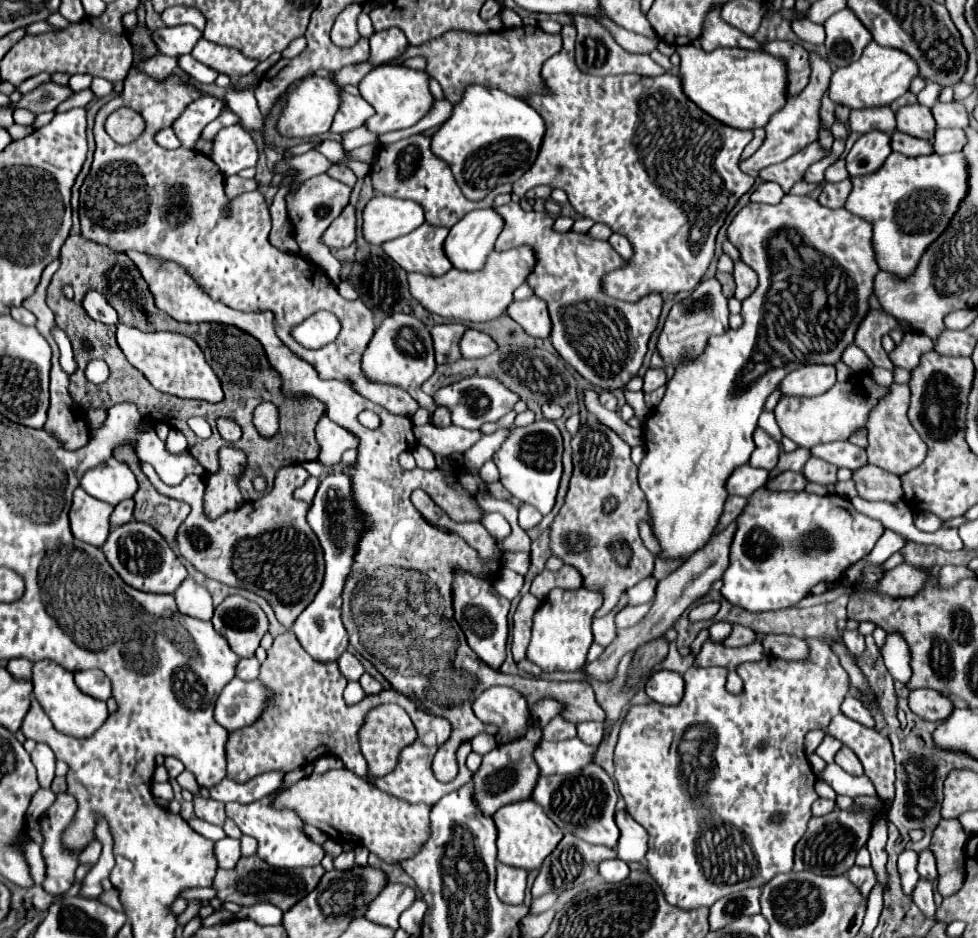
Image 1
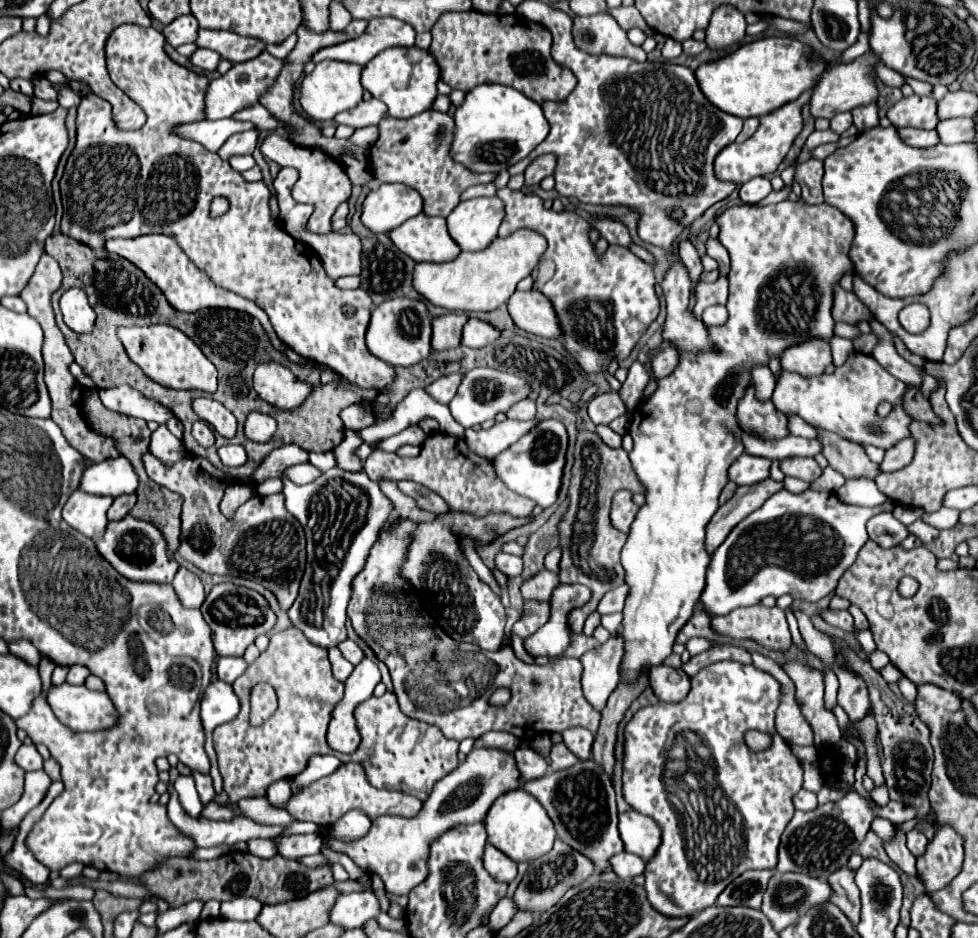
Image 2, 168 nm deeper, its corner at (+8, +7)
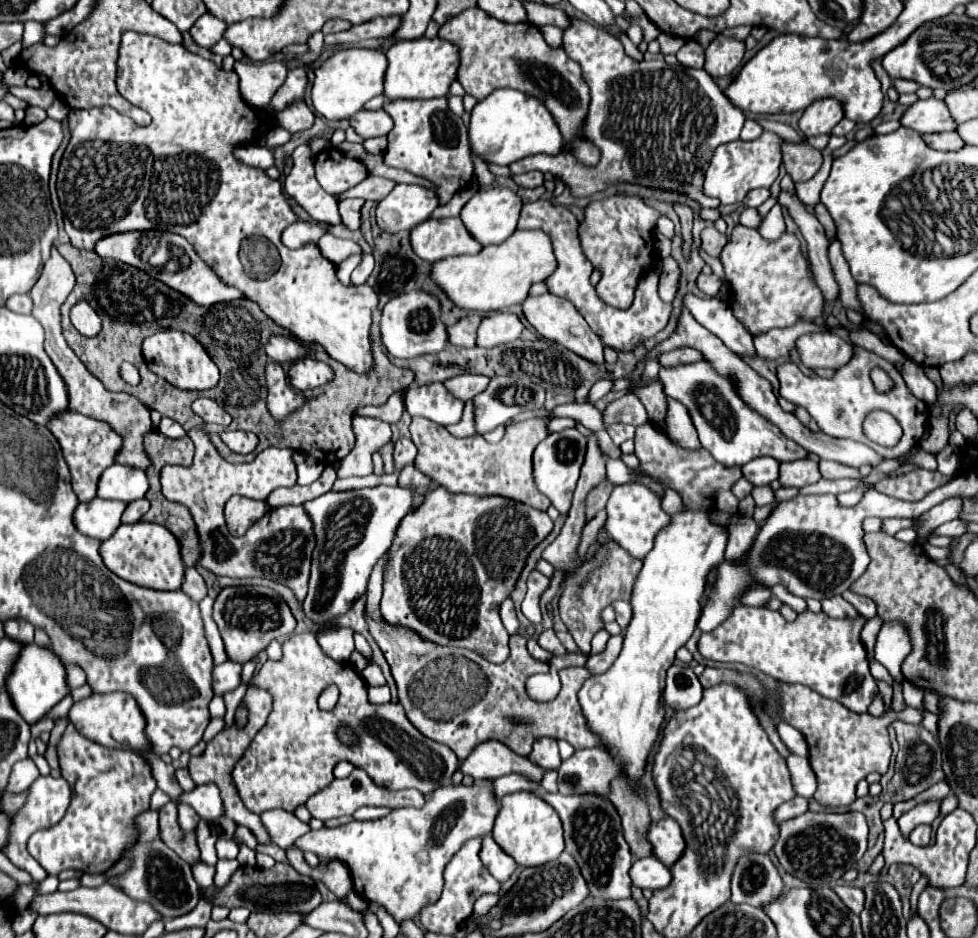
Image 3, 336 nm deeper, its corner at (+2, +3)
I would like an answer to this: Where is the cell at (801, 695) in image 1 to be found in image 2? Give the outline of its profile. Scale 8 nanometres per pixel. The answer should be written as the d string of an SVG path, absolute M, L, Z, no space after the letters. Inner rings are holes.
M716 662L710 664L708 668L700 670L694 678L692 678L692 690L690 694L682 700L682 702L658 702L654 706L646 706L642 710L638 710L634 714L634 718L628 722L626 726L626 748L624 748L624 798L626 802L642 812L652 816L660 828L662 828L662 844L656 852L656 856L648 862L648 872L646 872L646 892L648 892L648 902L652 904L652 908L656 912L660 912L666 918L688 918L694 916L696 912L712 906L716 902L716 898L722 894L722 890L736 878L740 876L740 872L746 872L748 868L774 868L776 866L776 848L780 844L780 836L790 820L790 816L794 814L794 804L792 804L792 796L802 788L802 768L798 758L790 752L790 748L786 748L784 738L778 732L772 732L774 726L774 714L780 702L780 684L766 672L758 670L756 666L744 666L740 662ZM748 730L760 730L772 736L770 748L760 750L760 752L752 752L746 742L744 742L744 734ZM672 742L672 744L670 744ZM670 750L674 750L674 754L670 754ZM704 760L710 760L712 768L704 768ZM676 796L676 798L674 798ZM696 820L696 822L694 822Z

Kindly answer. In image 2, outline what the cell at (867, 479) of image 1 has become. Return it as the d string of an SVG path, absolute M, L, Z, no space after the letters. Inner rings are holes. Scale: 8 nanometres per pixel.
M816 428L816 432L818 432L818 442L822 444L824 458L844 478L866 476L866 478L874 480L880 474L878 464L870 462L870 458L866 456L866 452L860 444L844 440L842 436L836 436L822 428Z

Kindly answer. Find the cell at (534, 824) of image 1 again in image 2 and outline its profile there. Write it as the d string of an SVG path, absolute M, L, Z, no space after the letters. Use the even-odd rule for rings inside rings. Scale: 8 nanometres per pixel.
M522 788L502 794L488 810L484 824L488 832L488 842L498 850L502 850L514 862L532 862L544 856L552 848L556 838L554 824L546 814L546 810L542 808L542 804L536 802L532 796L528 796L528 792L524 792Z

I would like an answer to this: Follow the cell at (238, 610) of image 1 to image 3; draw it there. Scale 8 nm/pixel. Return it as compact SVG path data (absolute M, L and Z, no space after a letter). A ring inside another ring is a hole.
M262 586L222 588L214 602L214 620L222 634L228 658L238 664L252 660L272 640L288 636L296 626L296 620L290 612L288 604L280 598L280 594L270 596L270 590L262 588Z

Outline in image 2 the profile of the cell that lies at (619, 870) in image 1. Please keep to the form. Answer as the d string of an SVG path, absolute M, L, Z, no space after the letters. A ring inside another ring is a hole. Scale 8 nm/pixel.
M620 852L612 858L612 868L614 872L620 876L620 878L634 878L634 876L640 876L644 874L646 870L646 862L636 856L636 854L630 854L630 852Z

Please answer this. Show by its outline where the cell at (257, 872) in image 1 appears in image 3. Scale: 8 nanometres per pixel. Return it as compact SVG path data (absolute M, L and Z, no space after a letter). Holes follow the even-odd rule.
M276 862L270 870L262 870L256 866L240 866L234 876L222 888L214 888L214 884L206 890L200 890L202 898L208 898L214 906L236 908L244 906L250 912L312 912L322 904L322 894L316 888L316 882L310 876L298 874L290 864Z

